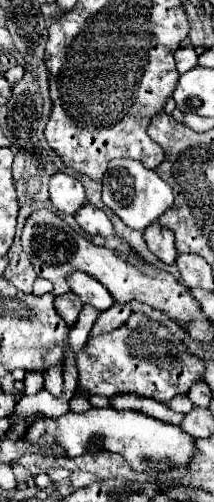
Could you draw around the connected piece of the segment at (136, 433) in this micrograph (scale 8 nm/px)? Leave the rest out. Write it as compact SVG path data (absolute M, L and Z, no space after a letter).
M90 408L84 414L68 412L60 418L40 418L36 420L26 434L26 440L34 444L62 444L62 448L68 452L70 458L80 456L88 450L88 444L92 438L100 438L104 450L122 454L130 466L138 472L160 472L172 464L186 466L188 460L194 454L194 438L186 436L180 426L172 426L160 420L154 420L150 416L144 416L142 412L116 412L114 408Z

